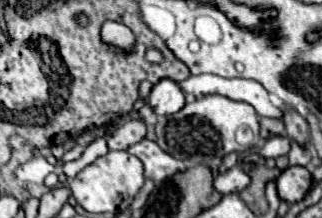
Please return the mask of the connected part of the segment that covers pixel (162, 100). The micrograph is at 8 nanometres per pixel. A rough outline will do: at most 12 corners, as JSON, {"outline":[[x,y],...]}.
{"outline":[[175,81],[153,85],[147,103],[157,115],[173,115],[185,105]]}

